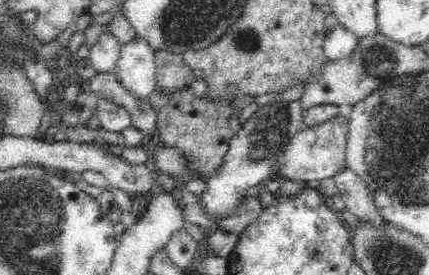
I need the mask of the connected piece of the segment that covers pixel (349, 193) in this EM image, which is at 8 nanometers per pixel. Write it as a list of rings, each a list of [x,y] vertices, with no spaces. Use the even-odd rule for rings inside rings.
[[[346,168],[333,176],[335,186],[342,194],[345,209],[360,220],[372,222],[373,226],[382,226],[384,219],[378,211],[368,190],[368,185],[352,169]]]

